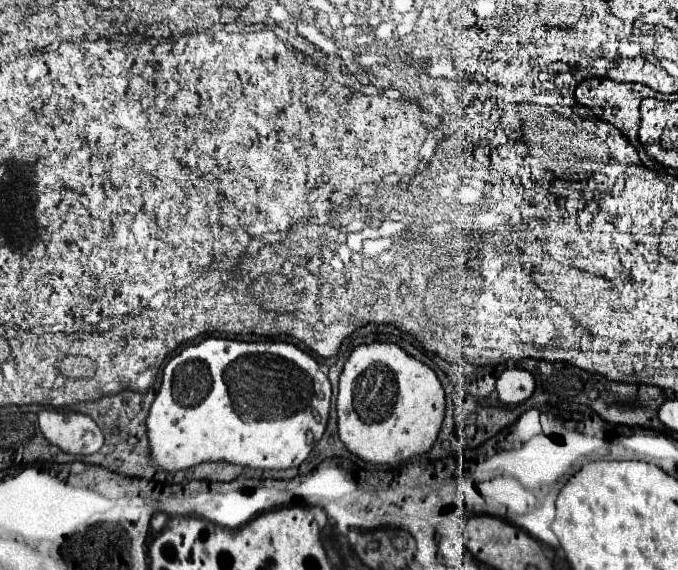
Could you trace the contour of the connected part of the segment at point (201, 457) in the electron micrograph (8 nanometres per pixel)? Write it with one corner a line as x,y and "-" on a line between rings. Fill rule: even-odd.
206,338
200,344
190,344
186,346
180,354
168,360
164,366
164,376
162,376
162,386
160,392
150,408
148,414
148,438
150,438
150,454
152,454
152,464
164,470
184,470
192,468
200,462
232,462
240,466
250,466
258,470
284,470
284,468
296,468
300,466
308,454
312,452
314,444
322,438
328,422
328,410
330,410
330,398
332,398
332,386
328,376
320,370
318,362
308,354
296,348
294,344
288,342
274,342
274,340
260,340
260,342
240,342
240,340
230,340
230,338

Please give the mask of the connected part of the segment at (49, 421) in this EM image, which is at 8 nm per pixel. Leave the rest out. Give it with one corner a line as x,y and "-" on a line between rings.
42,410
38,422
42,434
68,454
96,454
104,444
102,430
82,412

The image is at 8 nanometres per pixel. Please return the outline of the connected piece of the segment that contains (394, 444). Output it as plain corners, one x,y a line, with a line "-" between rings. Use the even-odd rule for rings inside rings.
370,342
352,350
340,374
338,390
338,436
358,458
372,464
398,464
432,448
444,420
444,388
436,372
424,362
412,358
394,342

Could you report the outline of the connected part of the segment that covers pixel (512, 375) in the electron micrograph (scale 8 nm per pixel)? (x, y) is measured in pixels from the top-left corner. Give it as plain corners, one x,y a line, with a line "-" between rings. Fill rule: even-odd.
506,368
496,382
498,398
504,404
522,404
532,396
534,388
534,376
522,368

